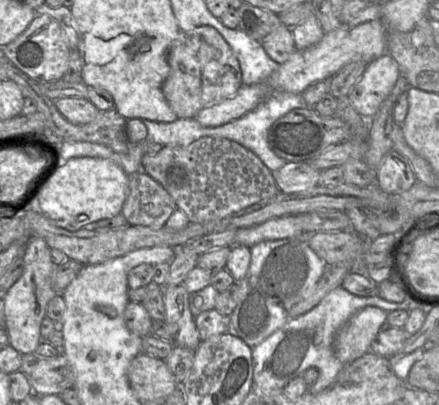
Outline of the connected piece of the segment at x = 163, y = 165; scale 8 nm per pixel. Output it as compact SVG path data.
M204 136L186 147L166 146L156 154L145 154L141 166L141 171L163 186L191 223L221 220L266 202L279 192L273 172L252 151L226 138Z

